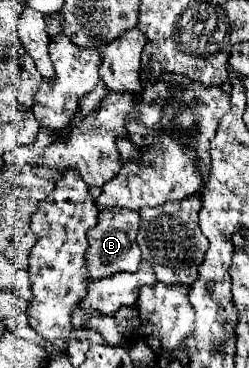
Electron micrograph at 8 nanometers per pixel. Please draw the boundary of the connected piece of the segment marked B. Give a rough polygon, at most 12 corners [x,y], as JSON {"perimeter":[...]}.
{"perimeter":[[103,209],[89,231],[91,281],[141,263],[139,213]]}

